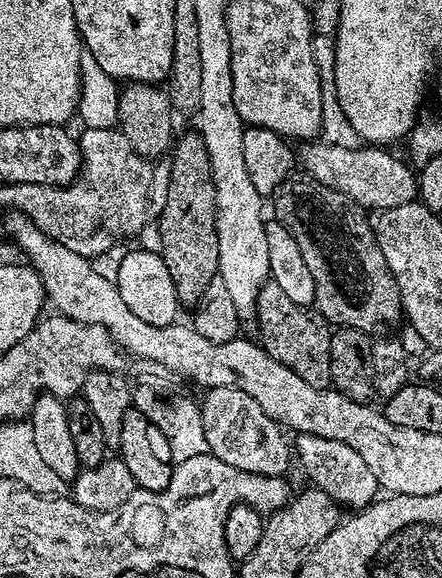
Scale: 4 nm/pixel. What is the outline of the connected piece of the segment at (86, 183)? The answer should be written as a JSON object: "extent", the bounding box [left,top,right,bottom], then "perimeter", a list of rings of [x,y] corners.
{"extent":[28,128,166,260],"perimeter":[[[92,128],[83,129],[81,133],[82,135],[79,133],[76,138],[78,151],[82,153],[82,164],[77,178],[66,186],[29,187],[28,216],[32,224],[36,224],[36,228],[52,232],[56,244],[93,260],[126,240],[122,238],[130,238],[137,230],[144,229],[149,222],[150,225],[157,223],[166,195],[160,192],[160,178],[158,182],[158,170],[154,167],[157,165],[151,159],[137,154],[121,130]]]}

